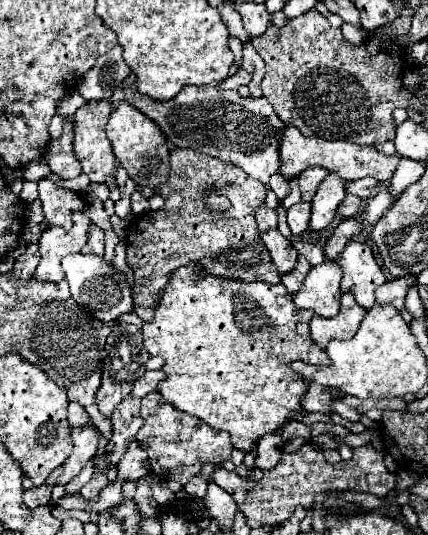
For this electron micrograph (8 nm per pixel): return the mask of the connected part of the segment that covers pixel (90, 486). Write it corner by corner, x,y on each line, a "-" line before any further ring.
104,455
104,457
94,457
94,461
96,461
96,475
82,487
82,491
80,491
80,495
86,499
86,501
96,501
96,497
100,495
100,491
108,485
108,479
100,473
100,463
106,463
106,465
110,465
108,463
108,455

